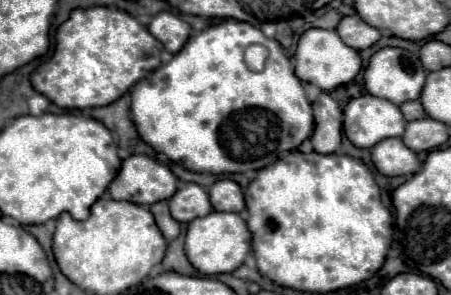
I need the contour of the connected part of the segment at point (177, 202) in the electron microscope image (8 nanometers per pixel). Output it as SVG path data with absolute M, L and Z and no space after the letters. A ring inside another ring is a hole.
M185 184L181 190L177 190L169 200L169 208L177 222L191 222L193 218L205 216L213 210L209 194L199 184Z

